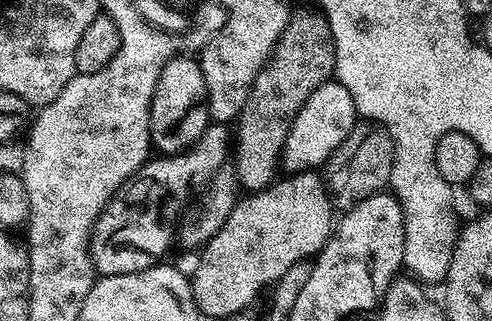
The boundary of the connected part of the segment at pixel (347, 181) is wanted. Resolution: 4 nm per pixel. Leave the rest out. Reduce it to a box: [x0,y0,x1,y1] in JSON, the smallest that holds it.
[326,122,394,210]

